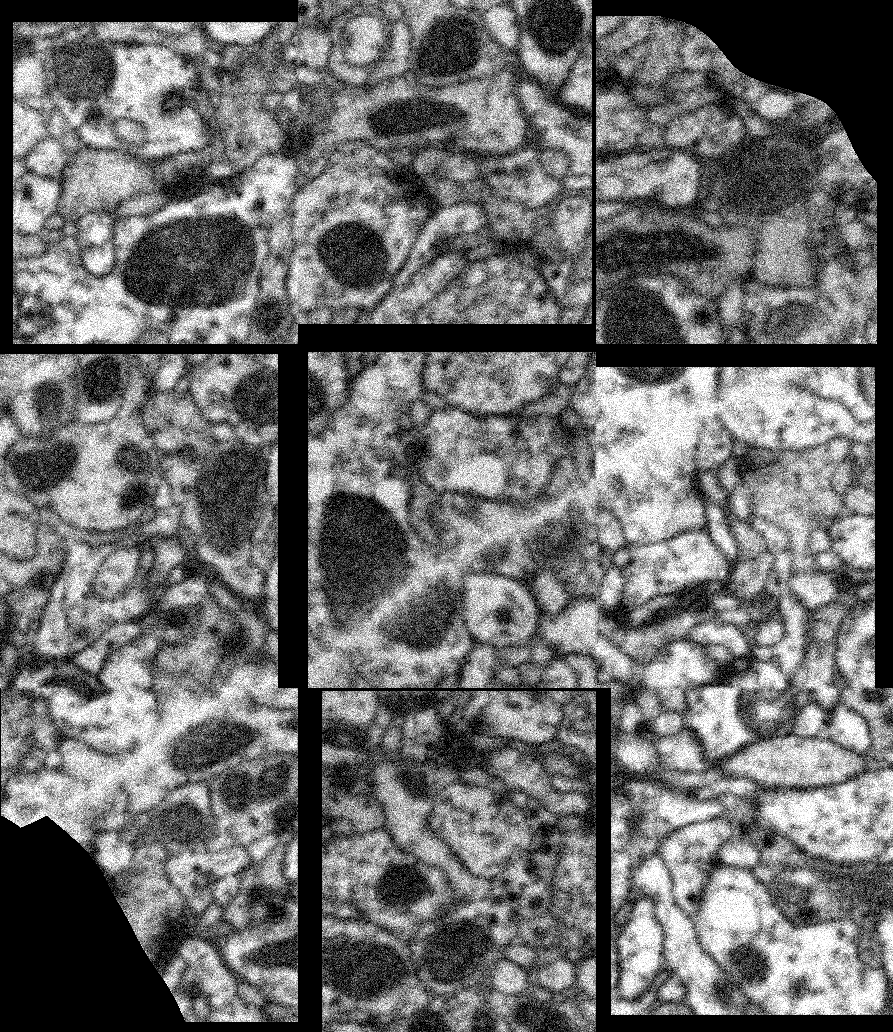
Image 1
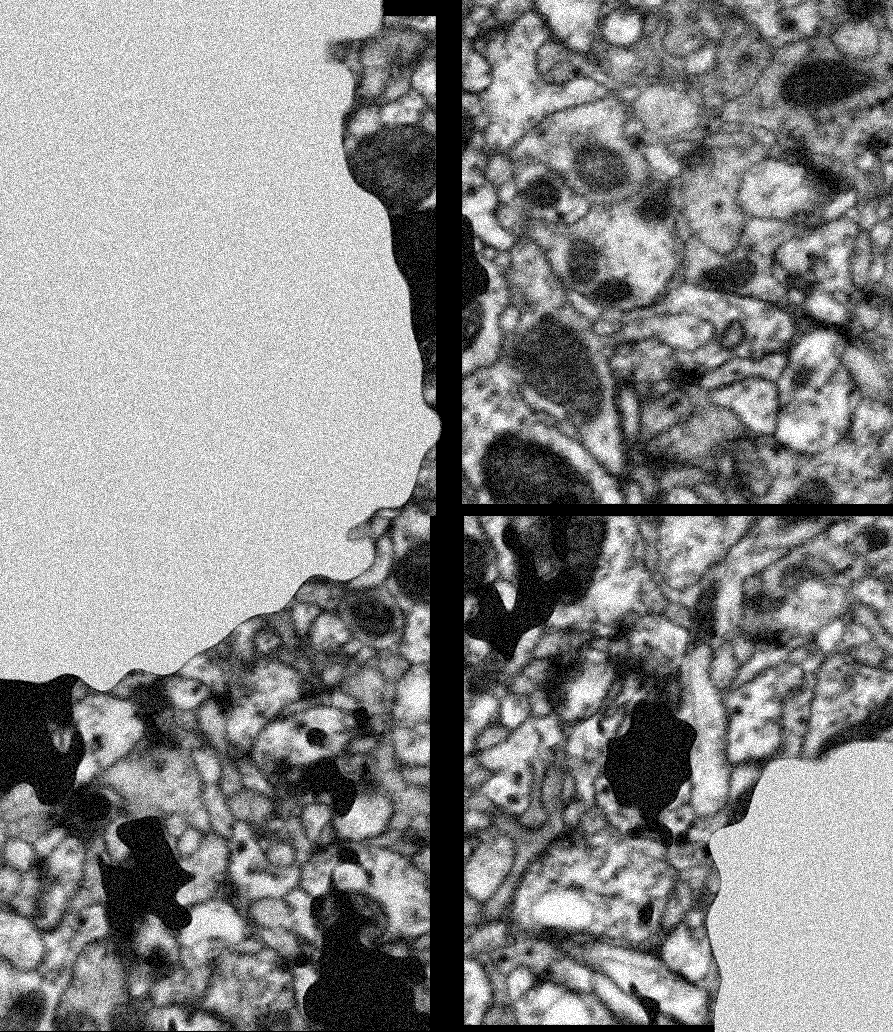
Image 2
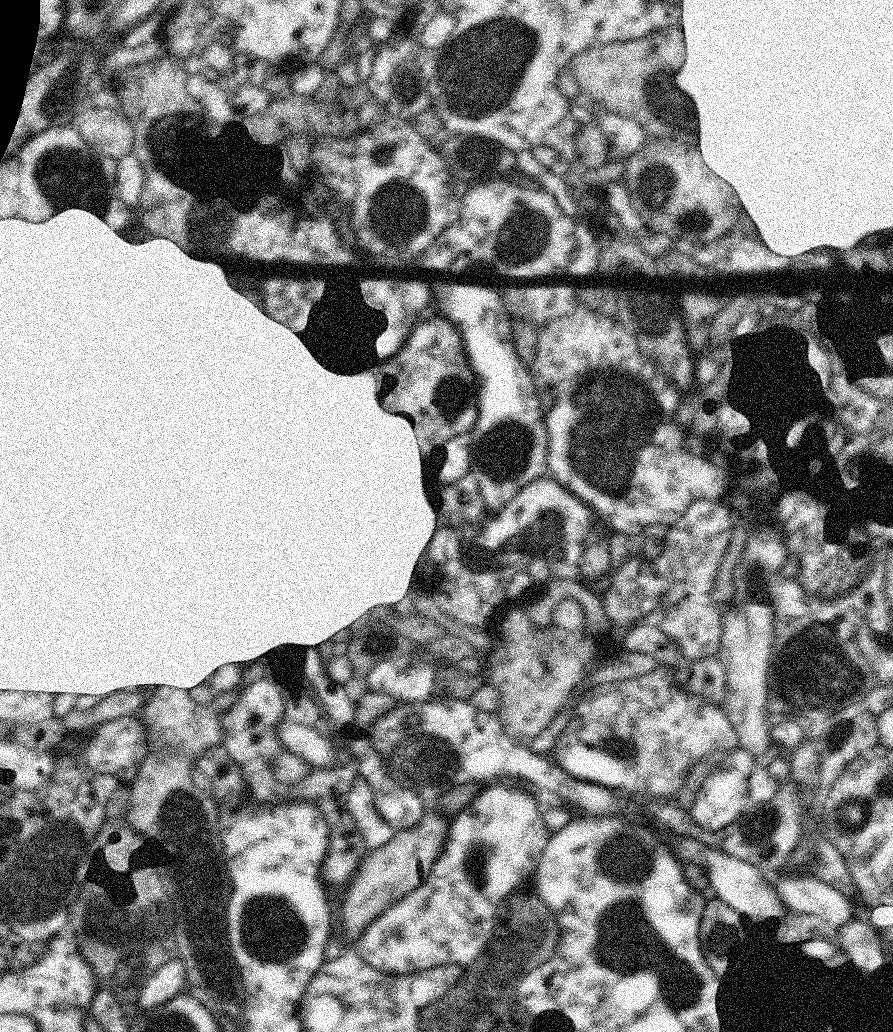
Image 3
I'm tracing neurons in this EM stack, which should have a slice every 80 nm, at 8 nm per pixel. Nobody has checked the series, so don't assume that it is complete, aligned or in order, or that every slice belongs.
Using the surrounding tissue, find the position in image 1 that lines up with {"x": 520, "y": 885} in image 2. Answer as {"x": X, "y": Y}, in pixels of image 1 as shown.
{"x": 654, "y": 786}

